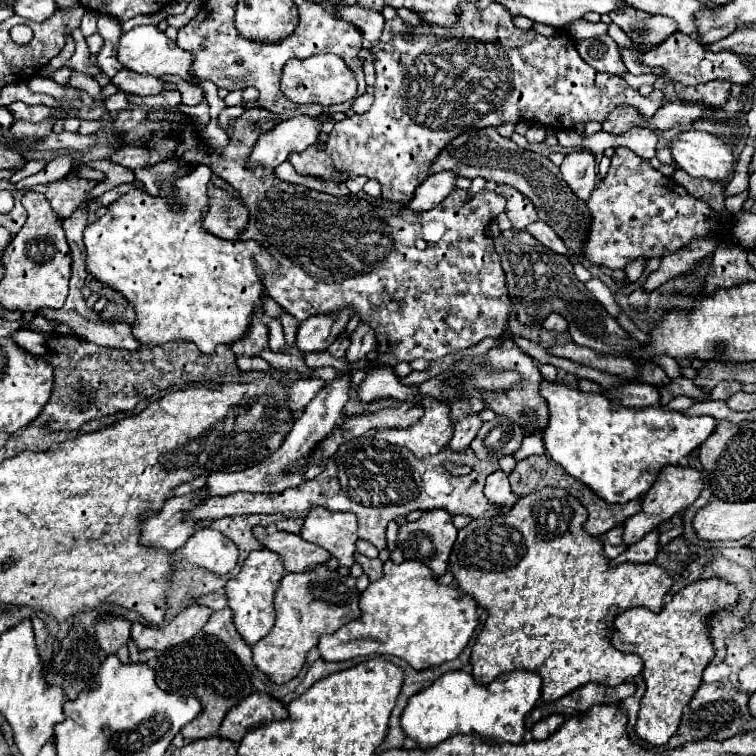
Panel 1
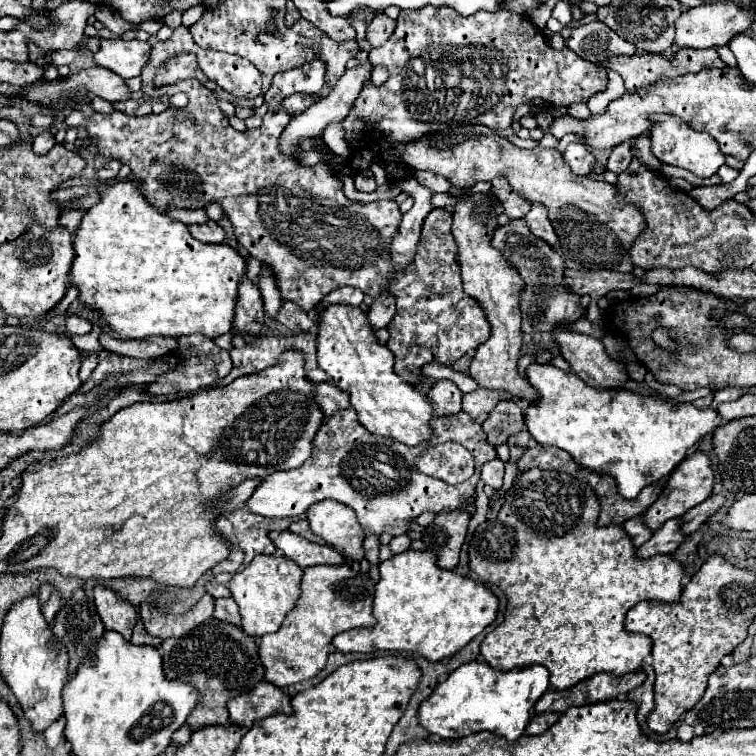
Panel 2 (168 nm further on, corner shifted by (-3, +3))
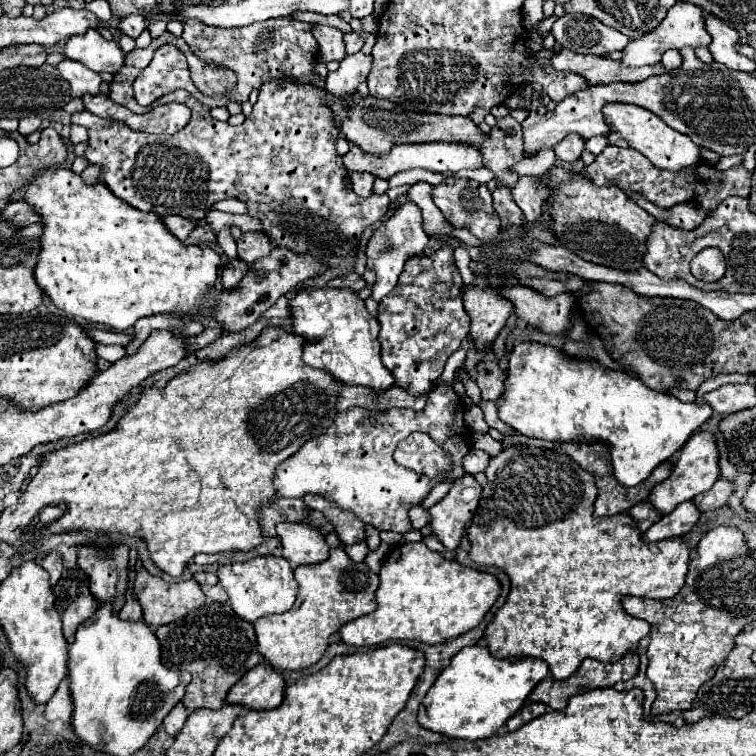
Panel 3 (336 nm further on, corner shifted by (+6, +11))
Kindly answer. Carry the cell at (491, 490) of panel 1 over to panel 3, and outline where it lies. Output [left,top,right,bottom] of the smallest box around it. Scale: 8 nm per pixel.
[463,449,489,473]

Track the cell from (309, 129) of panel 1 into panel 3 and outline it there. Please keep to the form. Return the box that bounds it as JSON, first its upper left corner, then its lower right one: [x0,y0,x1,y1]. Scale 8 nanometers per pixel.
[325,53,371,105]

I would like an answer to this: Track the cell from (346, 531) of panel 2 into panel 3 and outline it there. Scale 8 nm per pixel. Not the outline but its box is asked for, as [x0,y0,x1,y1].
[303,495,365,545]

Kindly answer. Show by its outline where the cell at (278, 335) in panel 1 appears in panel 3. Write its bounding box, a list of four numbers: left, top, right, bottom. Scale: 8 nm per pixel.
[237,231,271,265]

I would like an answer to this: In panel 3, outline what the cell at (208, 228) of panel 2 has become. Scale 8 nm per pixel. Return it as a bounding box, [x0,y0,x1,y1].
[163,215,197,241]

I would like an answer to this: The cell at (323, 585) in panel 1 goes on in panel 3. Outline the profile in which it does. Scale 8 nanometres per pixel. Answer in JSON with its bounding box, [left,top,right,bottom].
[253,547,379,671]

